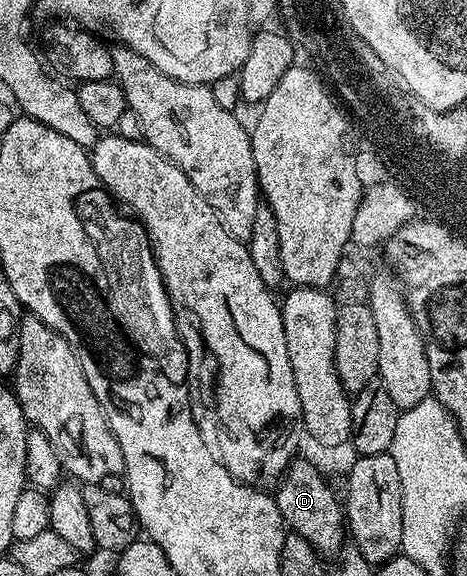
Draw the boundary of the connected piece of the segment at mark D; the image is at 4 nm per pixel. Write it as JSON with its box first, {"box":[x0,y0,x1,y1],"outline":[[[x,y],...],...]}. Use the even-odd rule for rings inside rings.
{"box":[275,459,347,555],"outline":[[[295,459],[285,469],[281,480],[275,486],[275,500],[279,507],[279,515],[292,532],[303,535],[303,539],[307,539],[307,543],[311,543],[311,547],[317,550],[318,554],[337,555],[346,544],[347,526],[338,494],[337,497],[333,494],[333,489],[328,483],[330,482],[327,477],[311,463]]]}

